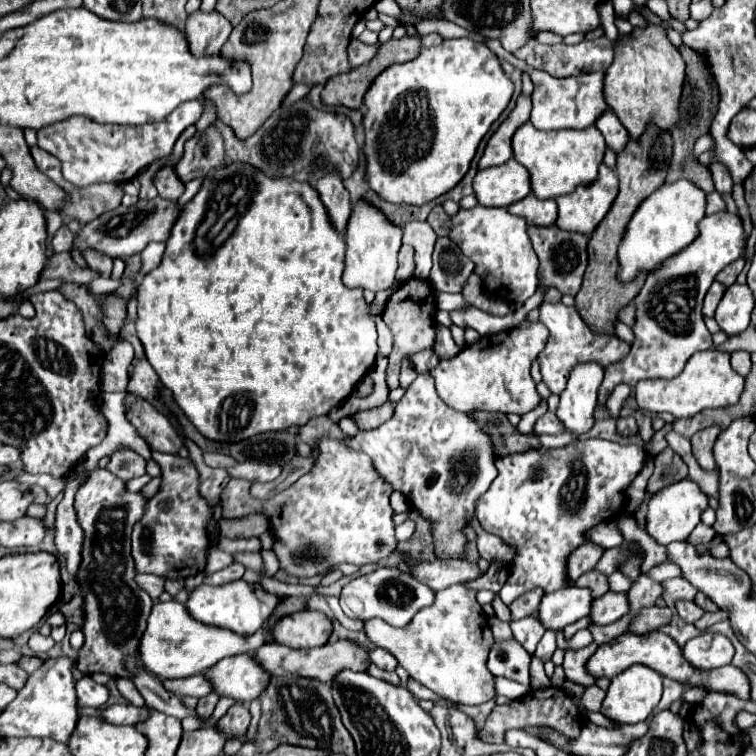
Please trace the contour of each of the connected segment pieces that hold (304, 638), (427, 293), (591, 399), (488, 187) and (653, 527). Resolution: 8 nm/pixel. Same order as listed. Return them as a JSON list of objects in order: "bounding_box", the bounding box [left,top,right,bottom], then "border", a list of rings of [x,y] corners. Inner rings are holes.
[{"bounding_box":[271,609,333,649],"border":[[[305,609],[305,611],[297,611],[281,617],[273,625],[271,635],[275,643],[281,643],[293,649],[307,649],[299,645],[311,645],[311,647],[325,645],[331,631],[333,631],[331,621],[321,611]]]},{"bounding_box":[383,277,437,389],"border":[[[411,277],[387,301],[387,305],[383,309],[383,321],[393,333],[393,349],[389,353],[389,367],[387,367],[387,385],[389,385],[389,389],[399,387],[399,369],[401,369],[401,359],[403,357],[407,357],[415,351],[433,347],[435,313],[437,313],[437,309],[435,309],[435,289],[431,287],[431,283],[427,279]],[[415,333],[417,333],[417,345],[415,345]]]},{"bounding_box":[557,361,603,435],"border":[[[597,361],[577,363],[571,373],[565,391],[561,393],[561,403],[557,415],[561,423],[573,435],[583,435],[591,429],[593,409],[597,405],[599,387],[603,381],[603,367]]]},{"bounding_box":[473,159,531,207],"border":[[[515,159],[505,165],[483,169],[473,179],[473,191],[483,207],[509,207],[531,193],[529,173]]]},{"bounding_box":[647,479,709,545],"border":[[[683,479],[653,495],[649,503],[649,513],[647,513],[647,533],[651,533],[661,545],[667,545],[673,541],[685,541],[689,533],[695,529],[695,525],[699,523],[699,517],[707,507],[709,507],[709,499],[701,491],[701,487],[691,479]]]}]

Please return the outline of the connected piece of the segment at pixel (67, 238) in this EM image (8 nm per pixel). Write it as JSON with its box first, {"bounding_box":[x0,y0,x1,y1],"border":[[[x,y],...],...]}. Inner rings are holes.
{"bounding_box":[51,219,73,253],"border":[[[65,219],[63,221],[63,225],[57,229],[57,233],[53,235],[53,239],[51,239],[51,247],[53,247],[53,251],[55,253],[61,253],[61,251],[69,251],[69,247],[71,247],[71,243],[73,243],[73,233],[71,233],[71,229],[65,225],[69,219]]]}

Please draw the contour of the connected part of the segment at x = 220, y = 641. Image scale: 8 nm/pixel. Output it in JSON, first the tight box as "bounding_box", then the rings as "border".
{"bounding_box":[139,601,269,679],"border":[[[177,601],[157,603],[149,615],[147,629],[139,643],[139,657],[141,657],[143,667],[159,679],[191,677],[191,675],[203,673],[207,667],[215,665],[223,657],[231,657],[239,653],[253,653],[255,649],[259,649],[265,643],[267,625],[269,623],[265,621],[263,627],[255,635],[247,639],[239,639],[237,635],[231,635],[228,629],[205,625],[191,619],[191,615],[187,615],[185,605]]]}

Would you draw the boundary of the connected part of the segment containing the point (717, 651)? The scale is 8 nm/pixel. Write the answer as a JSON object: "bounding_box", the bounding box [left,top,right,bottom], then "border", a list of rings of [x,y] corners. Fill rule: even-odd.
{"bounding_box":[683,631,735,671],"border":[[[711,631],[697,635],[695,639],[691,639],[691,643],[687,643],[687,647],[683,647],[685,659],[701,671],[711,671],[729,665],[733,653],[735,649],[731,641],[725,635],[711,633]]]}

